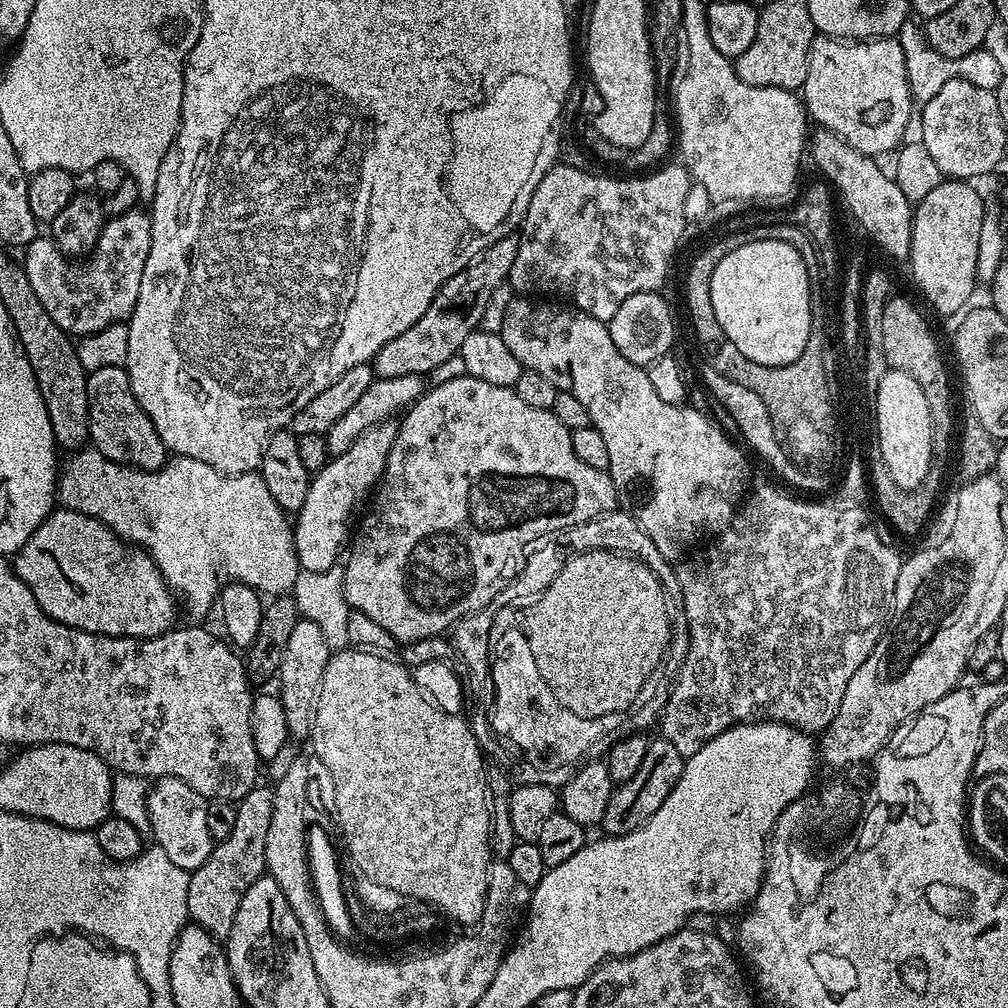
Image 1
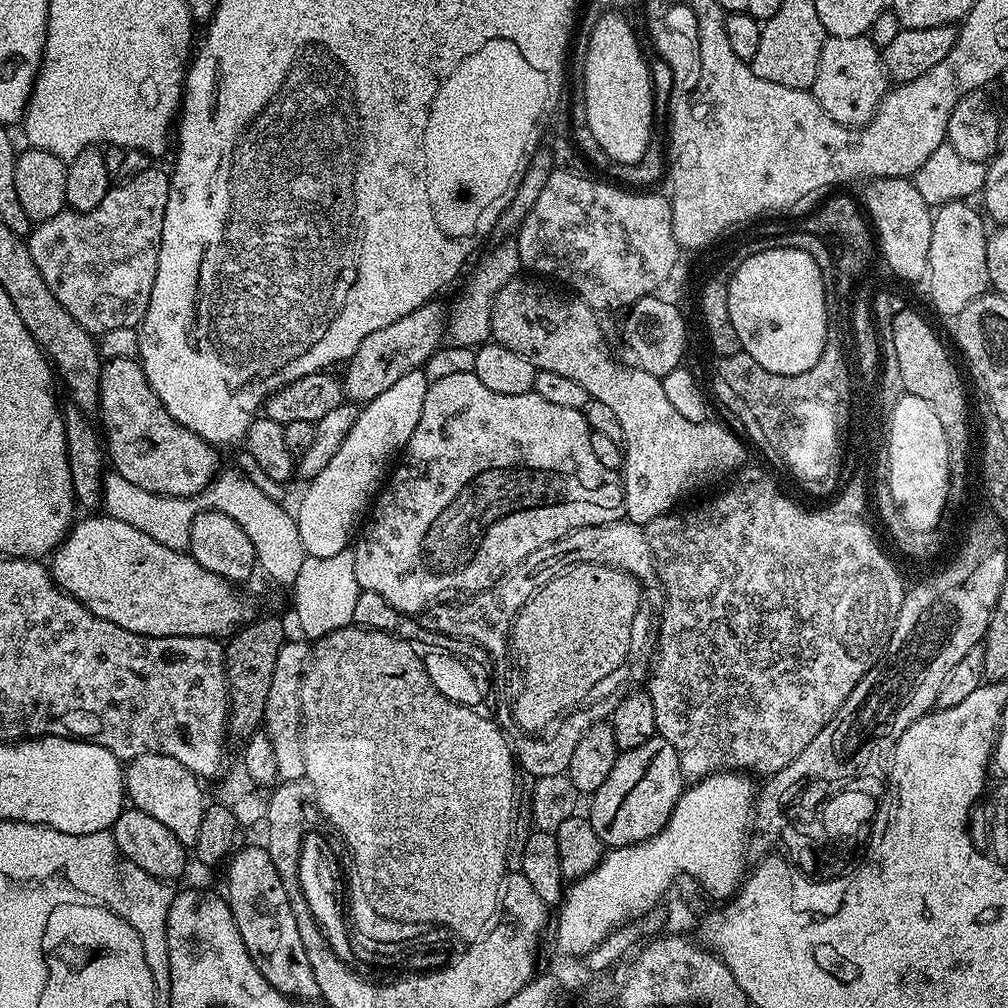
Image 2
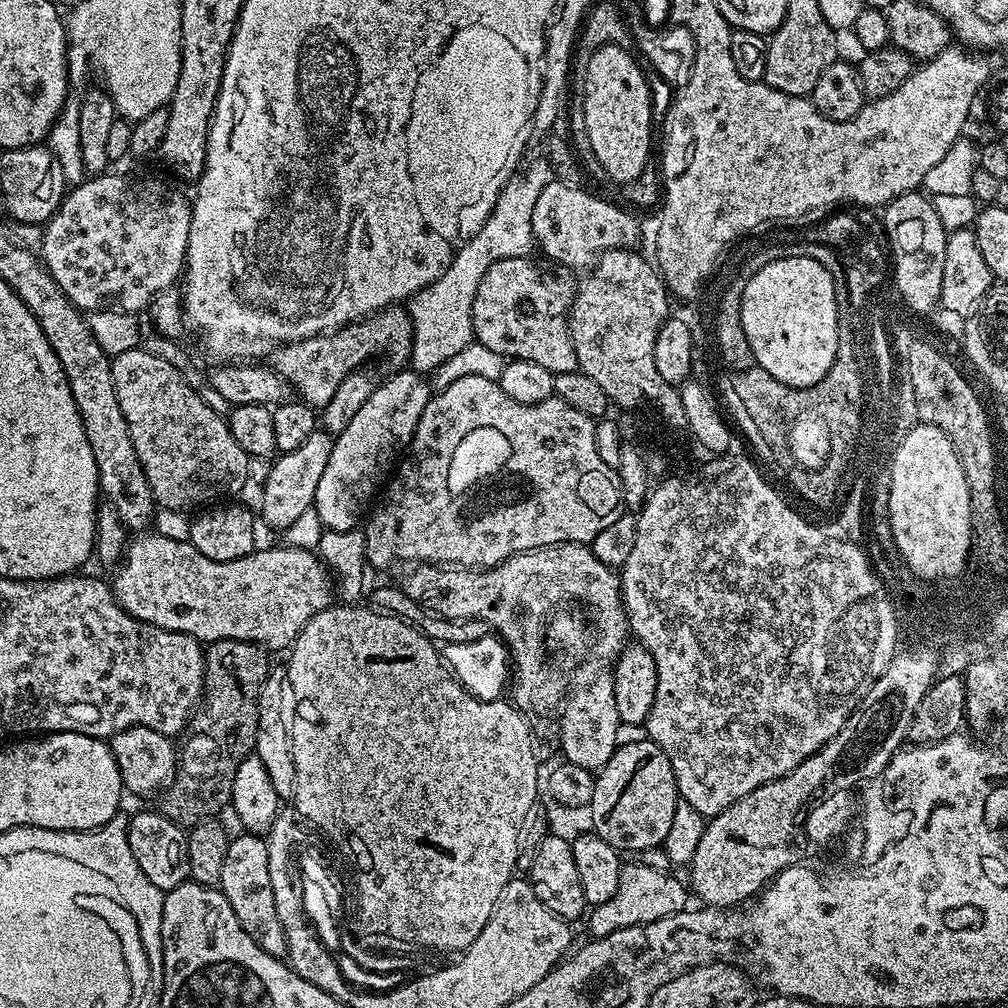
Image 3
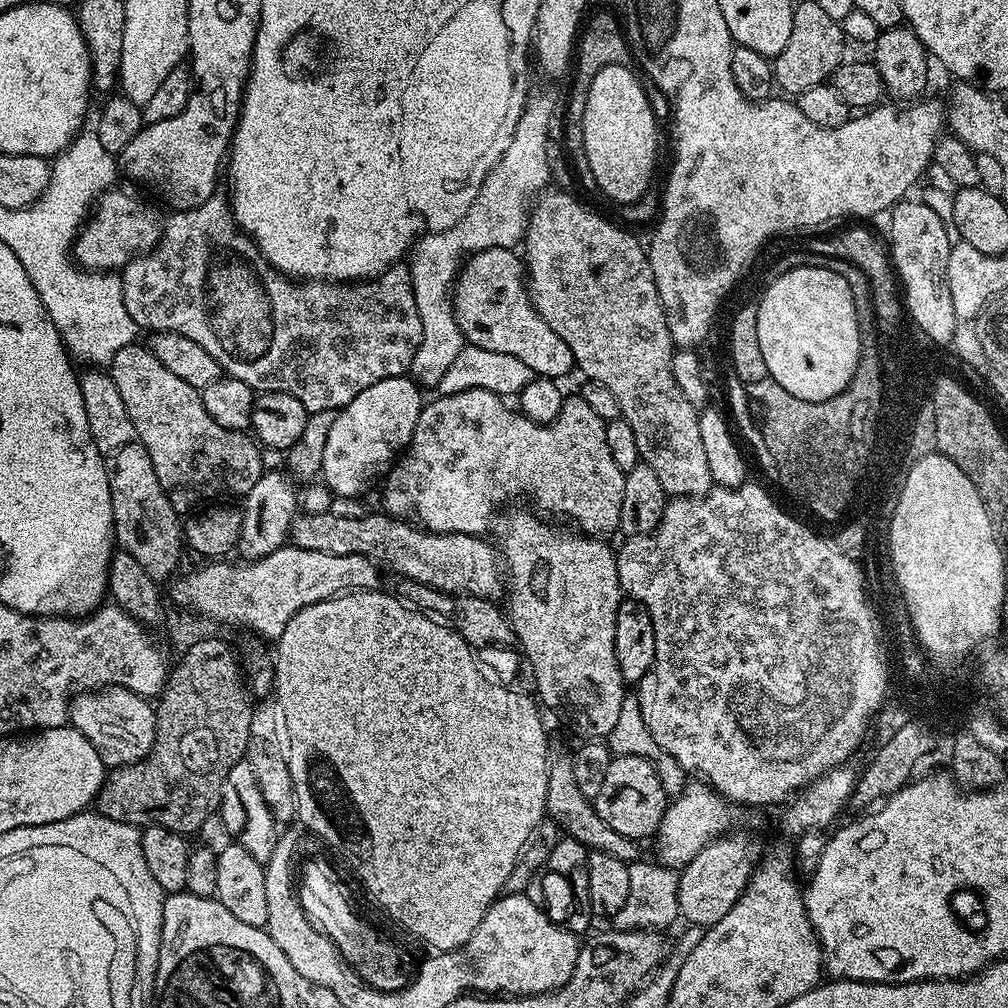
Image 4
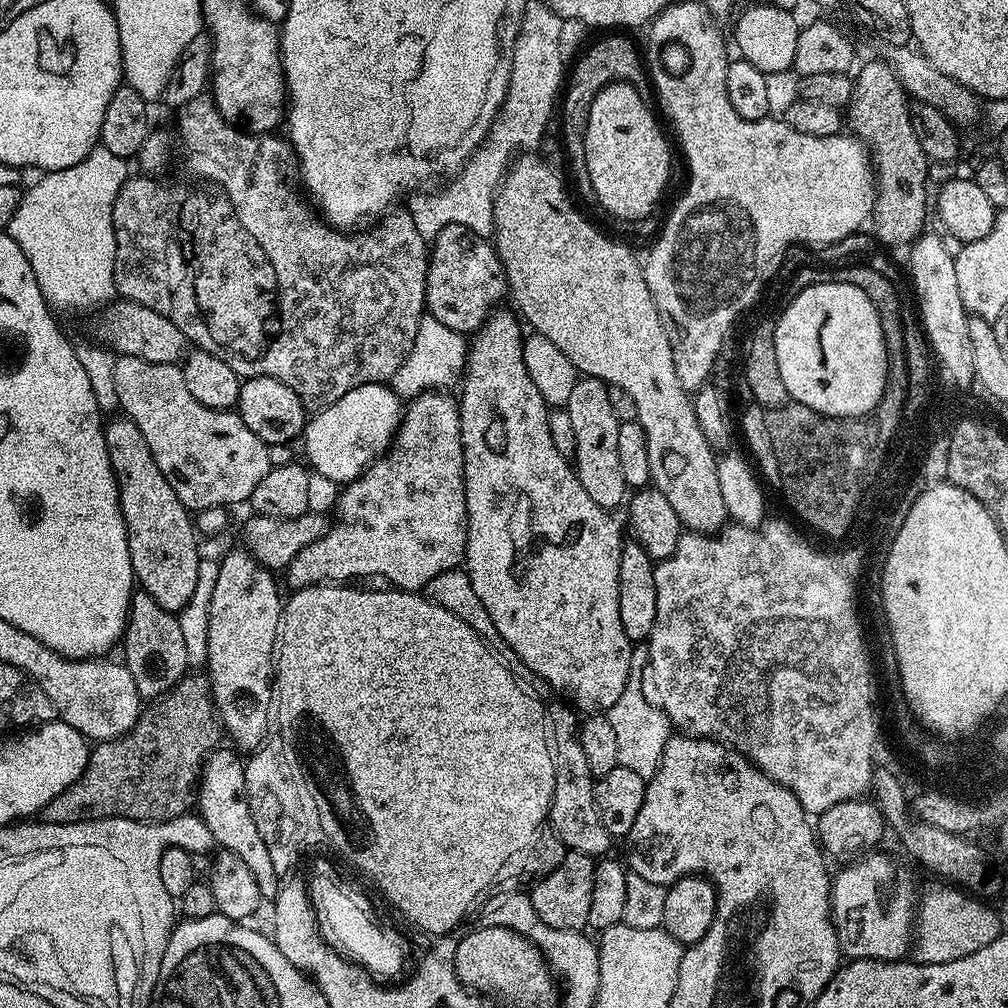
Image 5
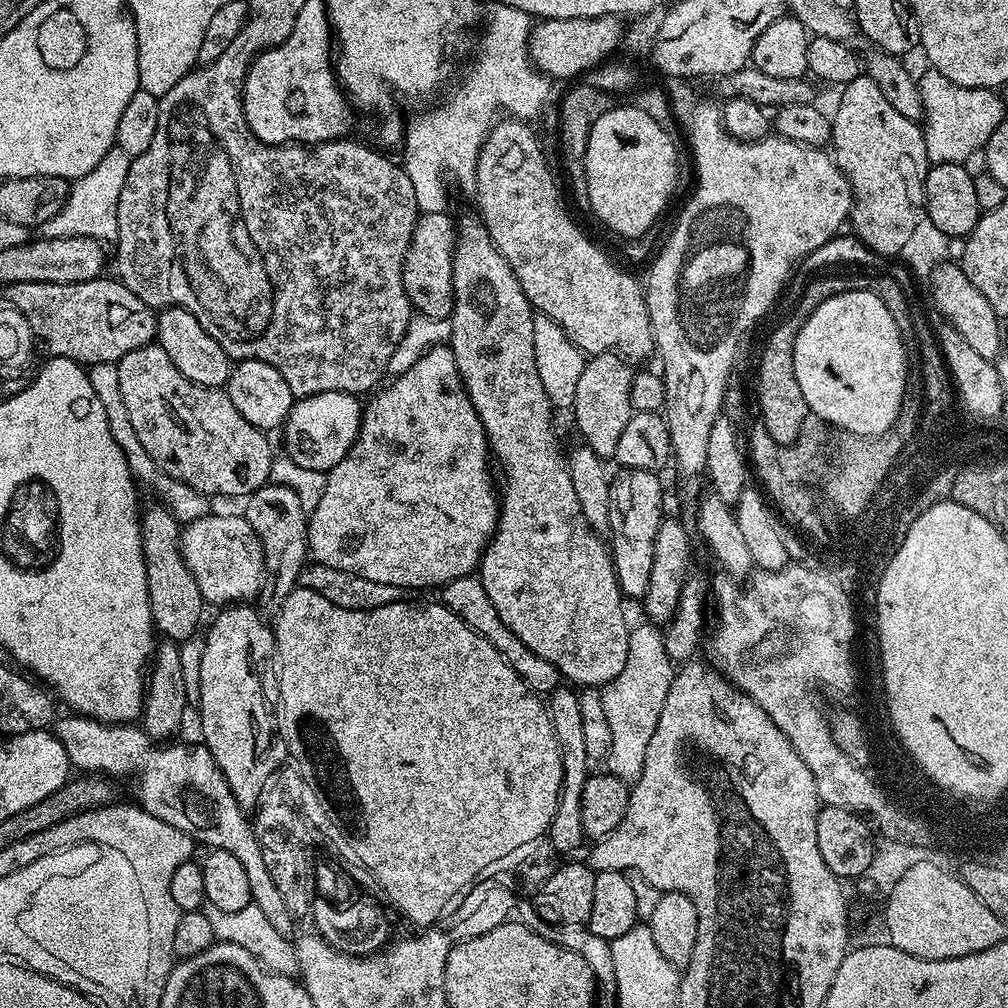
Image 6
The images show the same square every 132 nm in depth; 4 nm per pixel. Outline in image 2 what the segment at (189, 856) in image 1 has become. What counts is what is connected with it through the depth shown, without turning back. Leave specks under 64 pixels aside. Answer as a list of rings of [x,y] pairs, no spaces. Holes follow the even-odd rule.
[[[147,752],[138,758],[127,761],[124,769],[124,790],[131,807],[158,818],[166,830],[174,832],[174,838],[186,846],[195,846],[198,842],[198,829],[202,826],[206,799],[200,789],[201,781],[178,758],[166,754]]]

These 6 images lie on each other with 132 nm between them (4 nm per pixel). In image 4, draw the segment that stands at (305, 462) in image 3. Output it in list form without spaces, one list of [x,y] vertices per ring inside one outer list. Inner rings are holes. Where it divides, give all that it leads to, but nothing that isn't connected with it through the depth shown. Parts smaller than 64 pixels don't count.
[[[265,471],[243,497],[241,534],[236,542],[238,552],[245,561],[261,560],[272,552],[279,552],[289,543],[292,520],[298,515],[298,488],[291,475],[283,471]],[[284,475],[284,476],[283,476]],[[293,484],[293,485],[292,485]]]

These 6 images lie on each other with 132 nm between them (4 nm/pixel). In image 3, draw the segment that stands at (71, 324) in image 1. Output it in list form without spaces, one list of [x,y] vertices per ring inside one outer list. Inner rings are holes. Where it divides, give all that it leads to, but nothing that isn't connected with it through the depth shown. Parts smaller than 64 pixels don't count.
[[[114,172],[99,173],[87,177],[80,185],[75,185],[64,198],[60,208],[45,224],[41,233],[40,257],[51,277],[58,283],[59,288],[76,308],[82,312],[105,311],[118,309],[129,314],[139,313],[138,310],[147,309],[160,292],[165,292],[179,281],[186,266],[190,222],[192,221],[191,201],[182,193],[174,190],[158,178],[142,178],[140,176],[126,176]]]

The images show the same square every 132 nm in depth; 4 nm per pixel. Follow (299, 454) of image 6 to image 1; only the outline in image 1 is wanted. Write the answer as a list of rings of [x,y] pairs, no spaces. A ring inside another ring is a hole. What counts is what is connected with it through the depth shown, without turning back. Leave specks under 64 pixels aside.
[[[395,419],[374,425],[366,430],[366,434],[362,434],[362,438],[358,438],[358,442],[354,442],[354,446],[350,446],[350,450],[331,457],[325,468],[309,479],[302,510],[294,516],[296,557],[301,569],[324,571],[338,564],[350,540],[350,529],[354,524],[352,515],[365,507],[383,477],[397,427]]]

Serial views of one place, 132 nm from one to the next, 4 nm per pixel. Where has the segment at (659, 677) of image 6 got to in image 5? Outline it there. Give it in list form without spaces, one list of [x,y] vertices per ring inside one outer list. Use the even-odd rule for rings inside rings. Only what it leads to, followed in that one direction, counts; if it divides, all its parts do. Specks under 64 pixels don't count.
[[[633,647],[626,686],[622,694],[618,694],[618,702],[614,702],[614,706],[606,713],[610,726],[618,738],[619,767],[634,770],[634,774],[638,774],[638,778],[642,778],[645,782],[654,778],[662,762],[662,750],[666,750],[666,742],[674,732],[674,725],[666,713],[661,708],[655,708],[653,704],[646,702],[646,694],[642,690],[642,678],[647,665],[647,647]]]

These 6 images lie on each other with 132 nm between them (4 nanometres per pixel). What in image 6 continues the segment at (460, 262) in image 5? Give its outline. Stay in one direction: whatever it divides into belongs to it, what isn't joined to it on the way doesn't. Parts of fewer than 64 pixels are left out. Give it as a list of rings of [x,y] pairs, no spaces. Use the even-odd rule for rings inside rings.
[[[447,211],[426,212],[416,221],[416,229],[404,259],[404,285],[408,300],[421,317],[432,322],[444,322],[452,315],[454,306],[454,278],[452,277],[452,252],[456,248],[458,231]]]

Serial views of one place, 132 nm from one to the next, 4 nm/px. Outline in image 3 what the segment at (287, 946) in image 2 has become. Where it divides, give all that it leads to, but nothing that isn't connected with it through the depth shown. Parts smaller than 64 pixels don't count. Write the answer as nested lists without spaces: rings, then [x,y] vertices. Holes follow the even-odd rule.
[[[243,834],[228,841],[226,859],[222,862],[222,878],[219,889],[224,893],[226,902],[230,902],[230,910],[242,922],[242,930],[254,938],[266,954],[279,958],[287,957],[286,934],[282,930],[282,922],[278,922],[278,913],[274,907],[274,889],[270,887],[270,865],[268,861],[268,842],[260,834]]]

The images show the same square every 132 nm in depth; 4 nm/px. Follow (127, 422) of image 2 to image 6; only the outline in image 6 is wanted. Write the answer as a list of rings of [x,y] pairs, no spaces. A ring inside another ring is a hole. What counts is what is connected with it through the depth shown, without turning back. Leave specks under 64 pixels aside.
[[[153,342],[138,350],[130,350],[122,359],[116,361],[118,386],[122,390],[122,402],[126,402],[126,411],[130,413],[130,422],[134,425],[134,434],[146,446],[146,454],[170,478],[190,486],[195,492],[204,493],[205,497],[240,496],[248,497],[263,484],[269,483],[270,466],[274,451],[261,429],[250,426],[234,402],[230,402],[227,391],[219,388],[203,388],[190,382],[166,358],[166,350]]]

